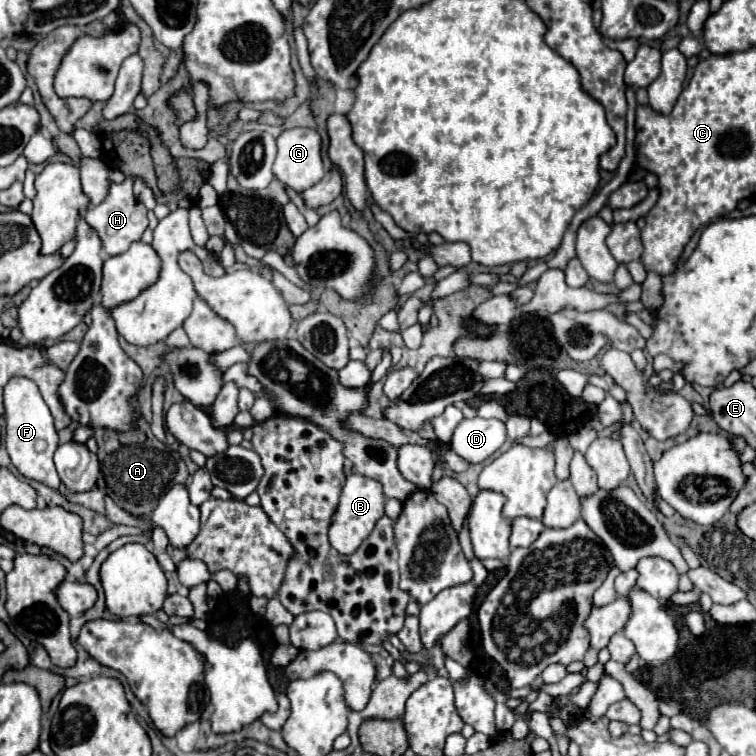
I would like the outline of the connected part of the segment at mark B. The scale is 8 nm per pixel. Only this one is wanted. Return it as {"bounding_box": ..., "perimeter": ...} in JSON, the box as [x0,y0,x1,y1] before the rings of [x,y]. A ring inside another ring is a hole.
{"bounding_box":[328,473,386,555],"perimeter":[[[350,473],[346,477],[340,503],[332,515],[332,523],[328,529],[330,545],[342,555],[352,555],[362,545],[362,541],[372,533],[376,521],[384,515],[384,501],[386,497],[382,495],[382,487],[378,481],[358,475],[358,473]]]}

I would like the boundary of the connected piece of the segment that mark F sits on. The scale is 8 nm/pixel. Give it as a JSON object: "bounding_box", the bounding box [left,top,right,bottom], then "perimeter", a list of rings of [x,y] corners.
{"bounding_box":[4,377,60,489],"perimeter":[[[12,377],[4,387],[4,417],[6,417],[6,433],[4,445],[14,463],[14,467],[26,477],[46,483],[52,489],[58,489],[60,477],[56,473],[52,455],[58,447],[58,435],[54,431],[54,419],[50,415],[48,405],[44,403],[38,387],[24,377]]]}

